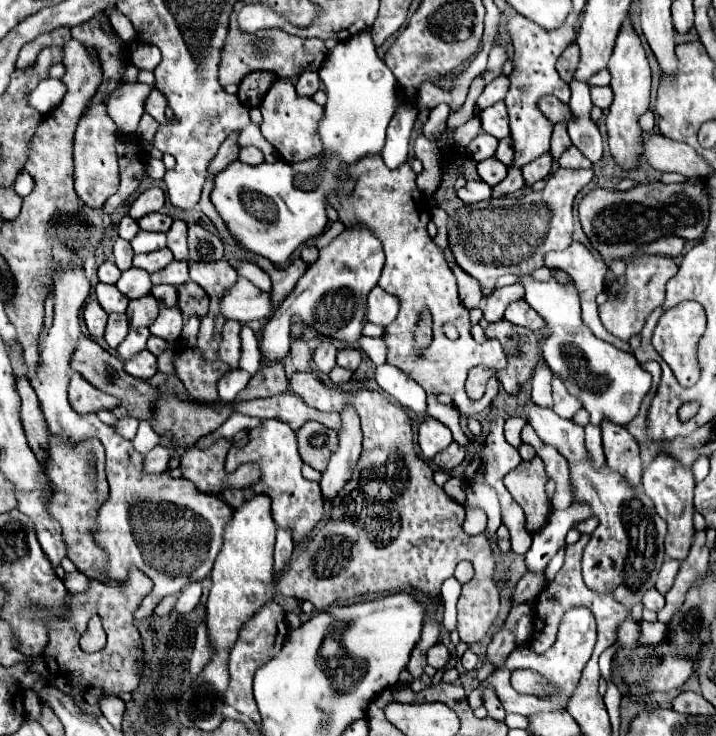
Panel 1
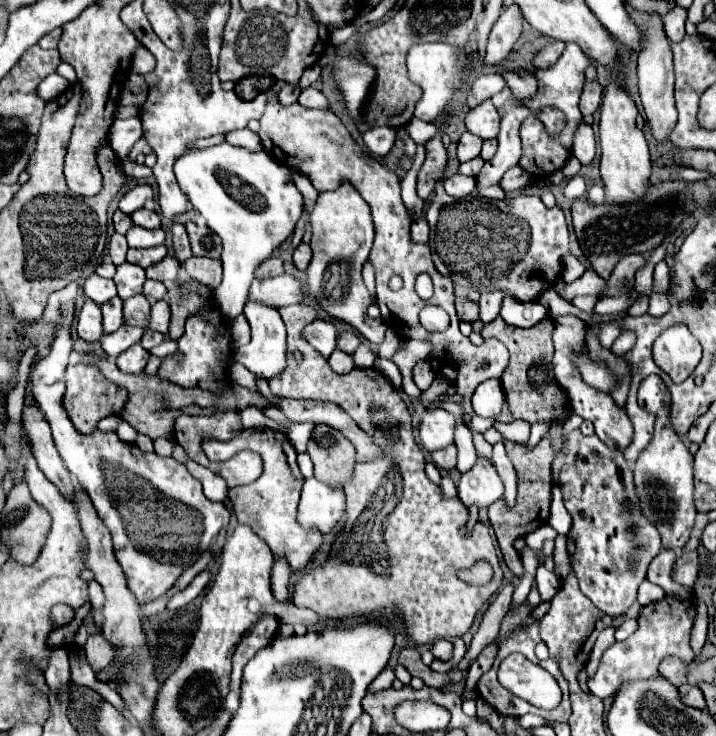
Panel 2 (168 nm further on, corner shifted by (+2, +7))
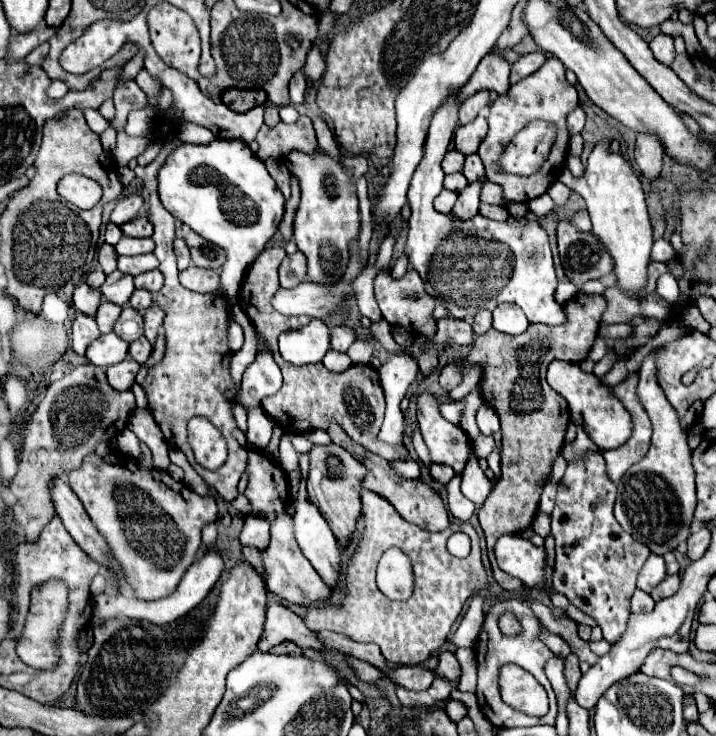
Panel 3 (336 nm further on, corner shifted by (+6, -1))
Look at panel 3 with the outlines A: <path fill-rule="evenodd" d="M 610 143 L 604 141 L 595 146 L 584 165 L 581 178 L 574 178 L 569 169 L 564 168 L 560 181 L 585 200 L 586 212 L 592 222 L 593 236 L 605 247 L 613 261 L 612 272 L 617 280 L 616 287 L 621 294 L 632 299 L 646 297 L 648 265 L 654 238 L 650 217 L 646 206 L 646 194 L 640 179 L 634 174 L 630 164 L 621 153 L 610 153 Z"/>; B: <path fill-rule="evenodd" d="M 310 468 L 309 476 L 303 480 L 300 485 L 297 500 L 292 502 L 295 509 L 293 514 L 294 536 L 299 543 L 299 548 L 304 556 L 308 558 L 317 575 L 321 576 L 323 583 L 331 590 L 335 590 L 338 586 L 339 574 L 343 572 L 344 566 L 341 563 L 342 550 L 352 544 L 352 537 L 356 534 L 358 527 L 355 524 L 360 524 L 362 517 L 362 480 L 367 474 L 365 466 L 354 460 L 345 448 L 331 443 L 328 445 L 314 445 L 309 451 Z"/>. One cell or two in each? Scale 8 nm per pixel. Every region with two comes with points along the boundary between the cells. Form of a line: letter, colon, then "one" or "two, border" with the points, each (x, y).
A: one
B: two, border (305, 480), (307, 499), (328, 524), (329, 530), (336, 539), (336, 544), (342, 549)

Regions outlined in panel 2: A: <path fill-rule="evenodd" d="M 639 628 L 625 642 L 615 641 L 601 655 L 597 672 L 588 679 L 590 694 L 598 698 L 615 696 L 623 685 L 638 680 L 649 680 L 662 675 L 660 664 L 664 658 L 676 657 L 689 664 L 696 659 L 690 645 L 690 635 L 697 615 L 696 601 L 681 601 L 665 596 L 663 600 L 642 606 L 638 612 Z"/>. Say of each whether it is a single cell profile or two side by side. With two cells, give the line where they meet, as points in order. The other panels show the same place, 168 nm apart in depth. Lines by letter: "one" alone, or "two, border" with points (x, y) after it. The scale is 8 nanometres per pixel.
A: one

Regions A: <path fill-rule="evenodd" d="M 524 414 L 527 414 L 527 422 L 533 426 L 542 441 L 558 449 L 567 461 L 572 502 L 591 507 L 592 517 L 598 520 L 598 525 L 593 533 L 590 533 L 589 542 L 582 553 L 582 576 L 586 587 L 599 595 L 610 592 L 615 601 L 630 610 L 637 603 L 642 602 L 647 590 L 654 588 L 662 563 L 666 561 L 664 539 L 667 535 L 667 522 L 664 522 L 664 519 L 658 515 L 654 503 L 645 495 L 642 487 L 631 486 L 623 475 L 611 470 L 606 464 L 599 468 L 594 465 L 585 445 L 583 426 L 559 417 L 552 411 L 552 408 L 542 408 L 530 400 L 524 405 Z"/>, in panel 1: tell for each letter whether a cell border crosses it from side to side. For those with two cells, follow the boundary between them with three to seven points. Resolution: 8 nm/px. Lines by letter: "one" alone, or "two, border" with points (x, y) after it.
A: one

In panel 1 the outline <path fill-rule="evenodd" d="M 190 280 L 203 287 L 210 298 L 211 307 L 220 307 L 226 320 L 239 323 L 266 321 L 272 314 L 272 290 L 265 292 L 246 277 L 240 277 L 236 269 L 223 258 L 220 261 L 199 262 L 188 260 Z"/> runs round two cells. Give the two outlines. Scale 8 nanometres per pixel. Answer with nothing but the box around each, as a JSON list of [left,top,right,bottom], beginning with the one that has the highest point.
[[188,258,238,307],[220,277,272,323]]

